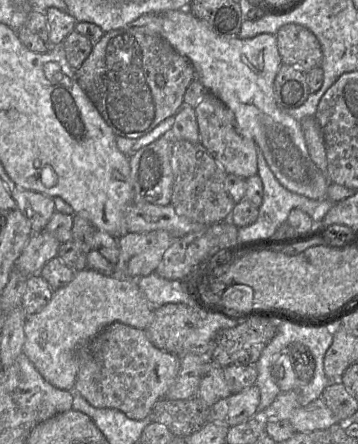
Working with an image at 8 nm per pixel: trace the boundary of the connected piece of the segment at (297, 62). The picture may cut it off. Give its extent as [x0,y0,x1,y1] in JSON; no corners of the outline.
[275,23,322,71]

